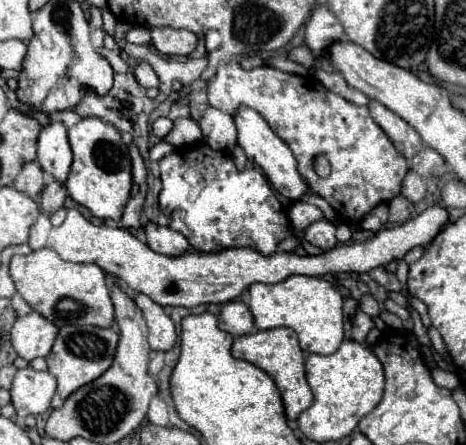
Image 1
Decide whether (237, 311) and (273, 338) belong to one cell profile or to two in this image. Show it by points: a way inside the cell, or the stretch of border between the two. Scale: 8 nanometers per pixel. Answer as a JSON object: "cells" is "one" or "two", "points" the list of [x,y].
{"cells":"two","points":[[235,338],[241,337],[242,335],[247,335],[251,332],[255,332],[256,329]]}

